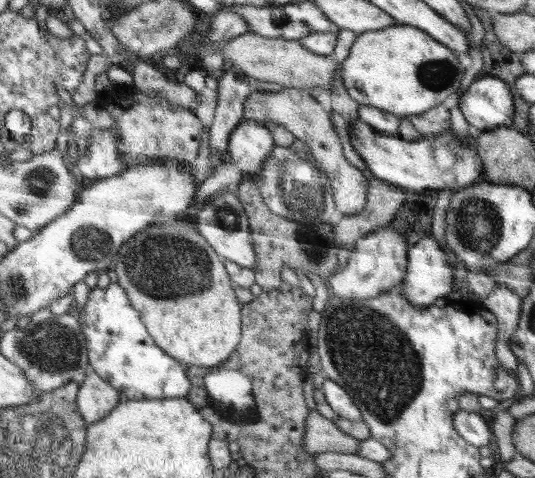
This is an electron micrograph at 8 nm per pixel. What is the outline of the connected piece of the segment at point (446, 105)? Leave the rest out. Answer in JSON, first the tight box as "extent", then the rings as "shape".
{"extent":[407,96,456,137],"shape":[[[451,96],[434,109],[426,111],[425,114],[407,115],[407,120],[416,127],[422,137],[437,136],[451,129],[451,114],[449,111],[455,107],[456,96]]]}

